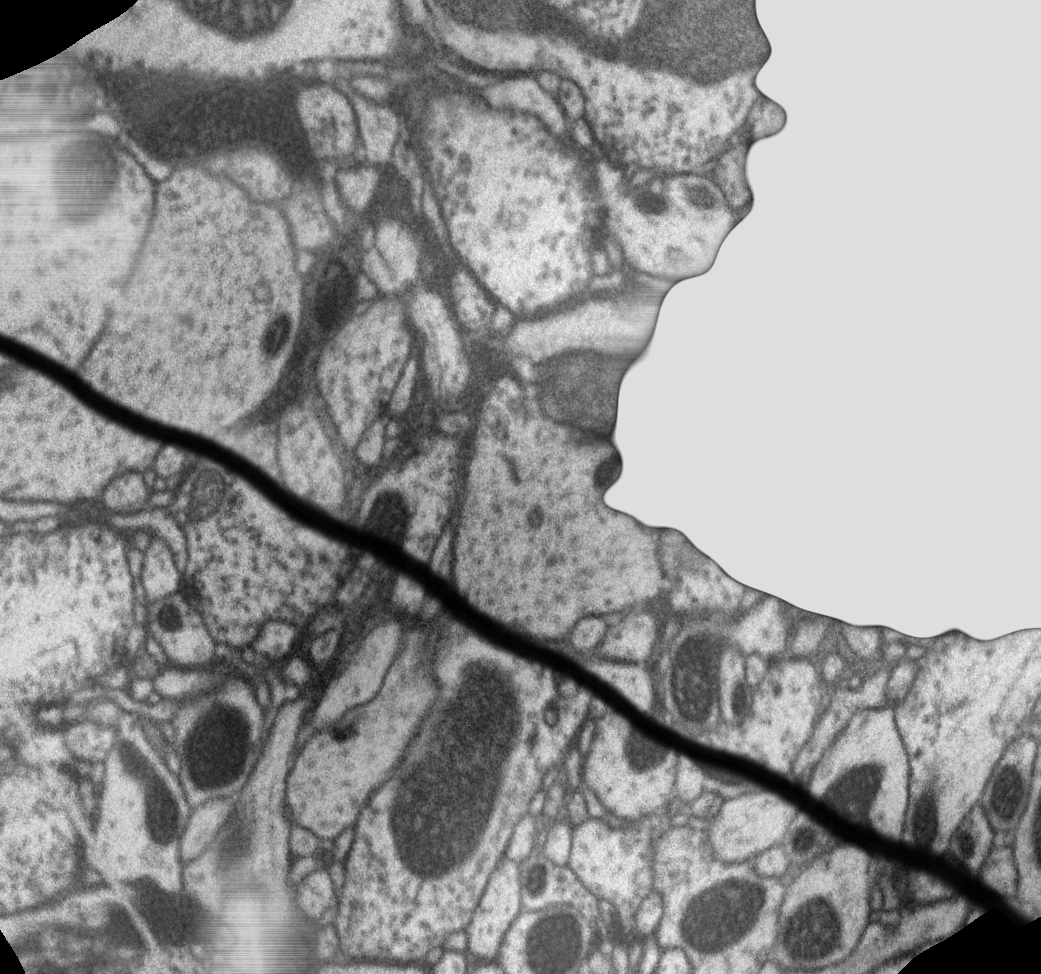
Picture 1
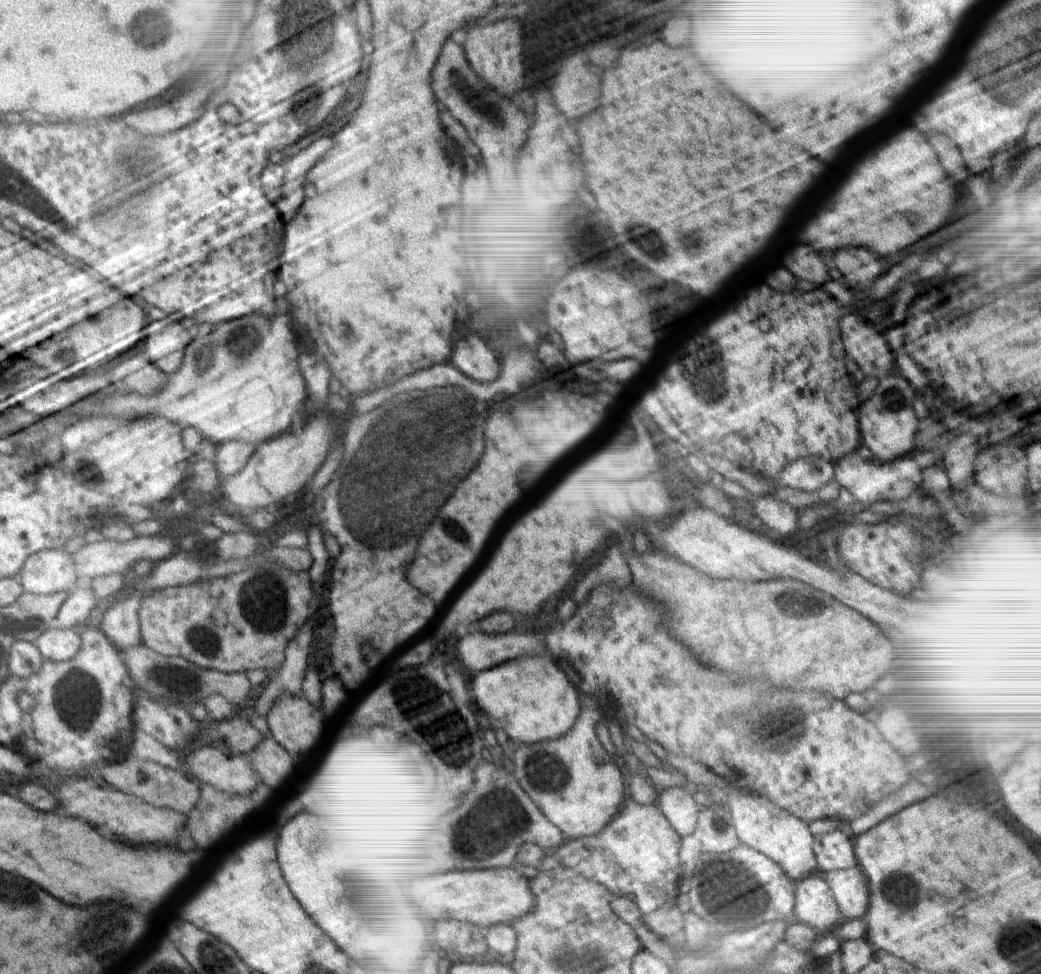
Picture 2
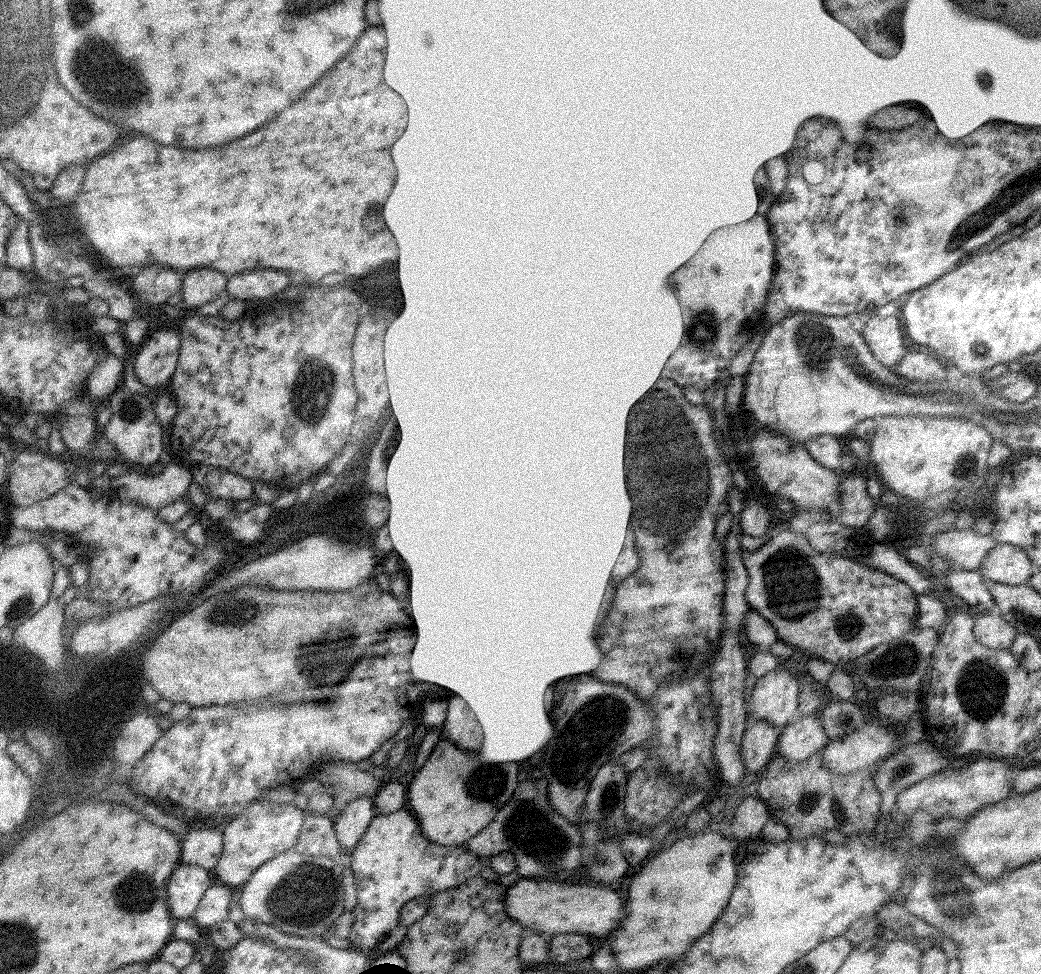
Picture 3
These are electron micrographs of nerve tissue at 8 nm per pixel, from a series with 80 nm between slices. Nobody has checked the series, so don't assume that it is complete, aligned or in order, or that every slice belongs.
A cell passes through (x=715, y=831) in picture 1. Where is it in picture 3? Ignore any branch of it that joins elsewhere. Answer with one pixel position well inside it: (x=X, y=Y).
(x=549, y=908)

